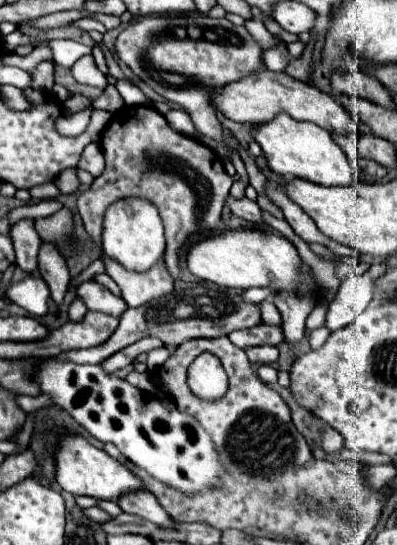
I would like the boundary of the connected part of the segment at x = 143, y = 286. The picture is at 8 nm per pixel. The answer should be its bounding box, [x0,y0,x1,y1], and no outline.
[100,254,174,308]

